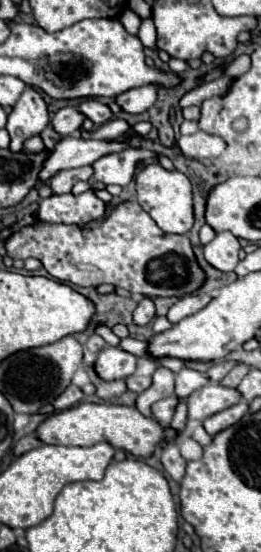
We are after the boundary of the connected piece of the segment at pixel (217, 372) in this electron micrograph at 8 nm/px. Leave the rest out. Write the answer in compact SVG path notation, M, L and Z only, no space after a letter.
M218 361L218 363L214 363L214 365L208 369L208 373L206 373L208 381L214 381L214 383L222 381L222 377L226 377L226 373L234 367L234 363L236 363L236 361Z

